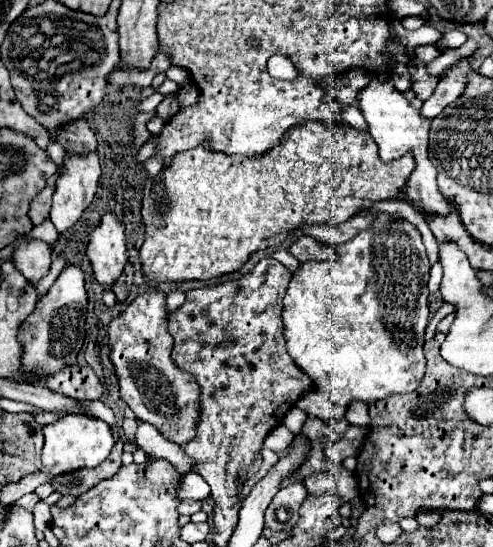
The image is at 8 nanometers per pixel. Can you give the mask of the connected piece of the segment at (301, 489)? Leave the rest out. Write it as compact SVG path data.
M302 483L280 489L266 509L266 527L272 531L292 531L298 521L298 509L306 495L308 493Z

